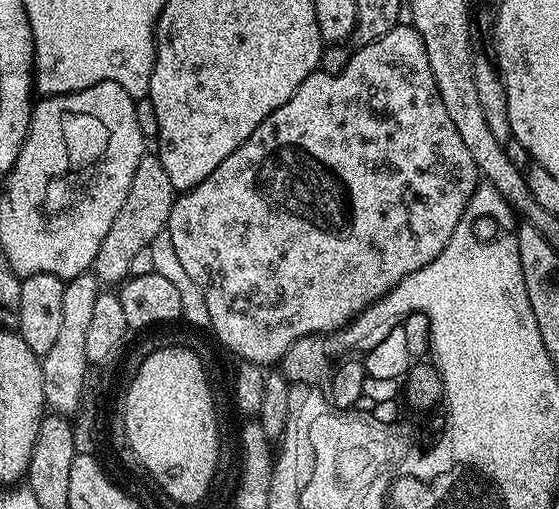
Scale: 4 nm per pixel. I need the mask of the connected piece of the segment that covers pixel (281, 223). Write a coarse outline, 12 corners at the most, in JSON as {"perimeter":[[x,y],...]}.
{"perimeter":[[425,43],[316,71],[165,232],[274,366],[441,255],[480,184]]}

